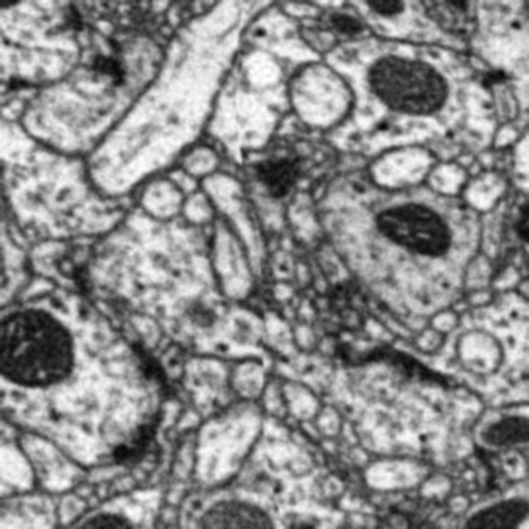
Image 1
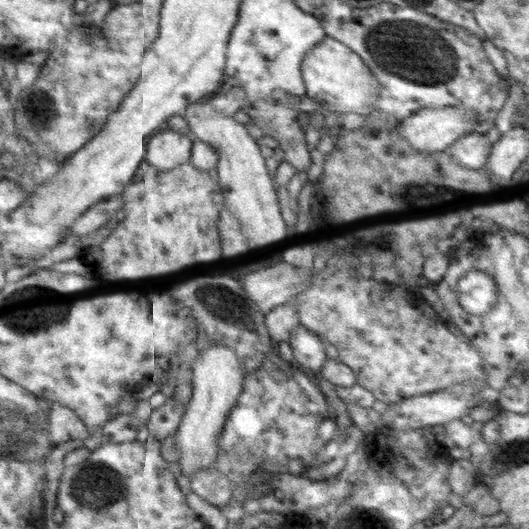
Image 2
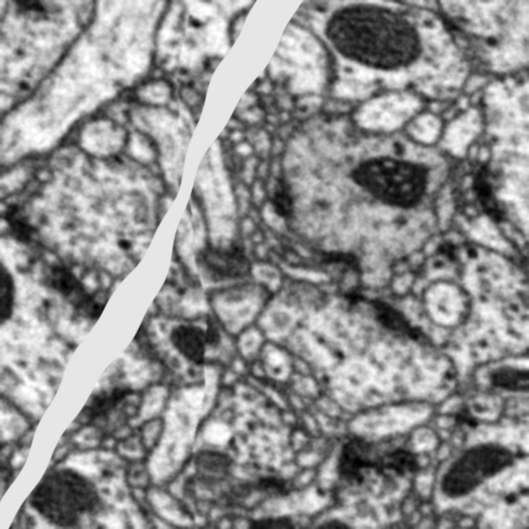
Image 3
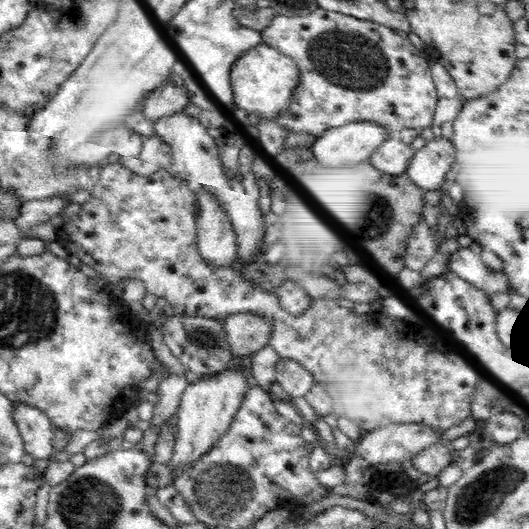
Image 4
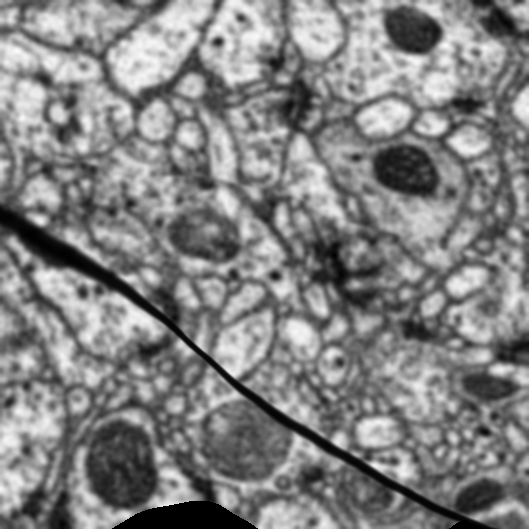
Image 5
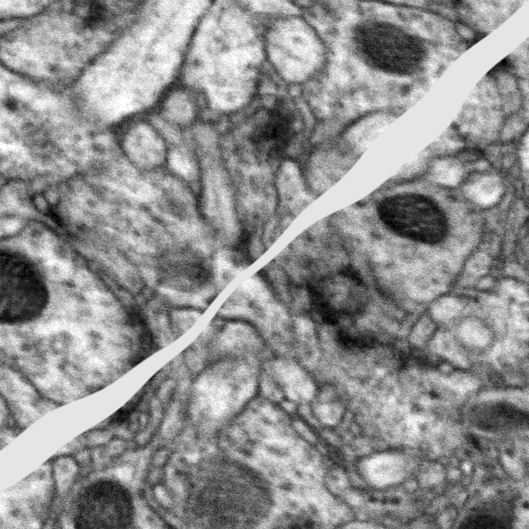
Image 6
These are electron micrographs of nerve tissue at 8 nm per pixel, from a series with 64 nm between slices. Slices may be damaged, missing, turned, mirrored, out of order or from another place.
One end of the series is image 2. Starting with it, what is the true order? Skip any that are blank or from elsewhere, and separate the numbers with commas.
2, 3, 4, 1, 6, 5

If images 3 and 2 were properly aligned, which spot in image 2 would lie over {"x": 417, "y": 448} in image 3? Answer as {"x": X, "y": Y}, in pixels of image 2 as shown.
{"x": 449, "y": 440}

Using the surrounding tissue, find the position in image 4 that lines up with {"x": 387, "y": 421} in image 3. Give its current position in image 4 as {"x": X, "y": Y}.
{"x": 404, "y": 440}

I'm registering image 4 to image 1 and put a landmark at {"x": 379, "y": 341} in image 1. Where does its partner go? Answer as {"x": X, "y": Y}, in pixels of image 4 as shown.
{"x": 373, "y": 307}

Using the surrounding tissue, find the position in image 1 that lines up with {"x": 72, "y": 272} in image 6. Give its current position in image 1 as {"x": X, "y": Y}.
{"x": 95, "y": 333}

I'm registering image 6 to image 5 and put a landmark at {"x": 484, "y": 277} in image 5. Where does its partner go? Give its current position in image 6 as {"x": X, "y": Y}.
{"x": 468, "y": 307}

